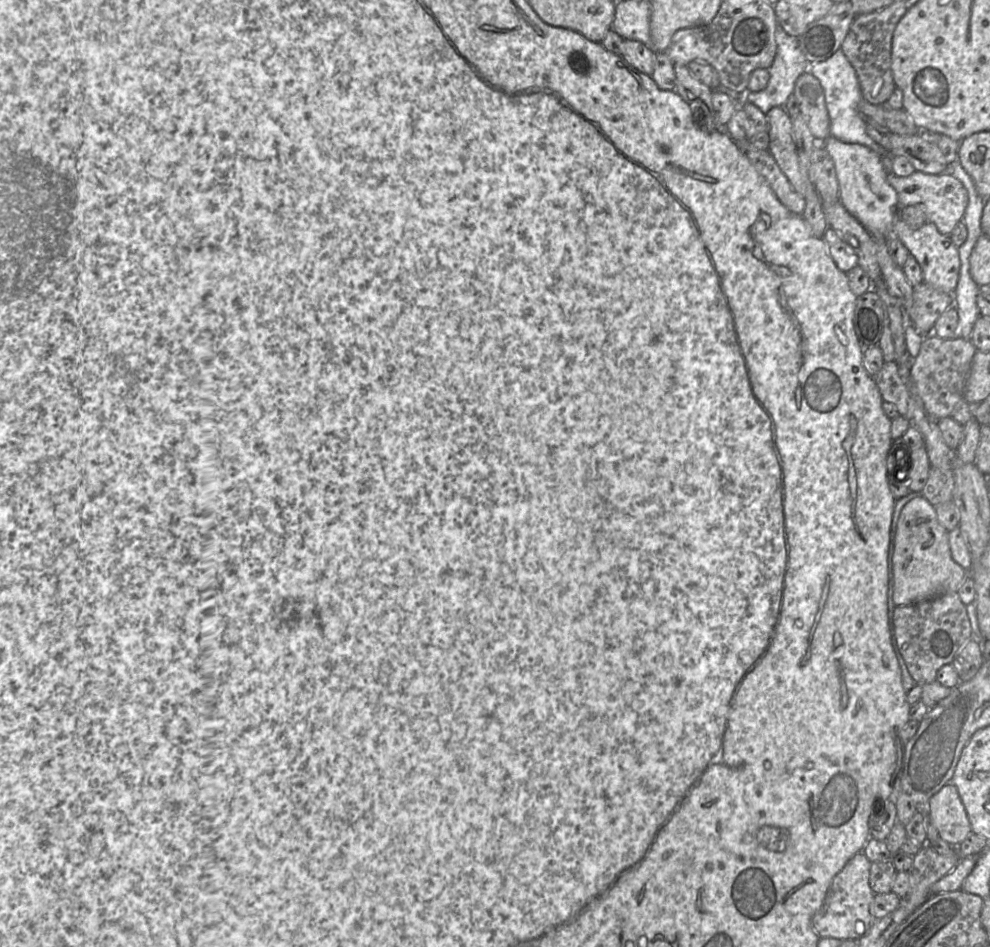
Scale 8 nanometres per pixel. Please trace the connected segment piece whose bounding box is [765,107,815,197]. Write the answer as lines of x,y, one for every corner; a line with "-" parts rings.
783,107
771,108
766,114
768,122
768,151
793,189
802,197
813,190
808,172
802,172
792,139
791,118

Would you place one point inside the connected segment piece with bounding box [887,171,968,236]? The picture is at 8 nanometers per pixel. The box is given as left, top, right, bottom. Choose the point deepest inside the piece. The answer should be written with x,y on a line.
943,199

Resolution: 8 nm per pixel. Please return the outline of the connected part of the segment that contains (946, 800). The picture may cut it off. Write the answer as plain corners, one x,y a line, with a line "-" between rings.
951,782
930,798
928,812
939,836
952,846
958,846
972,832
958,790

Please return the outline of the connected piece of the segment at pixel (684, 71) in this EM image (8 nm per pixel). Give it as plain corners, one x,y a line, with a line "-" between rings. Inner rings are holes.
674,64
674,91
688,104
704,104
712,110
712,89
694,78
685,65

